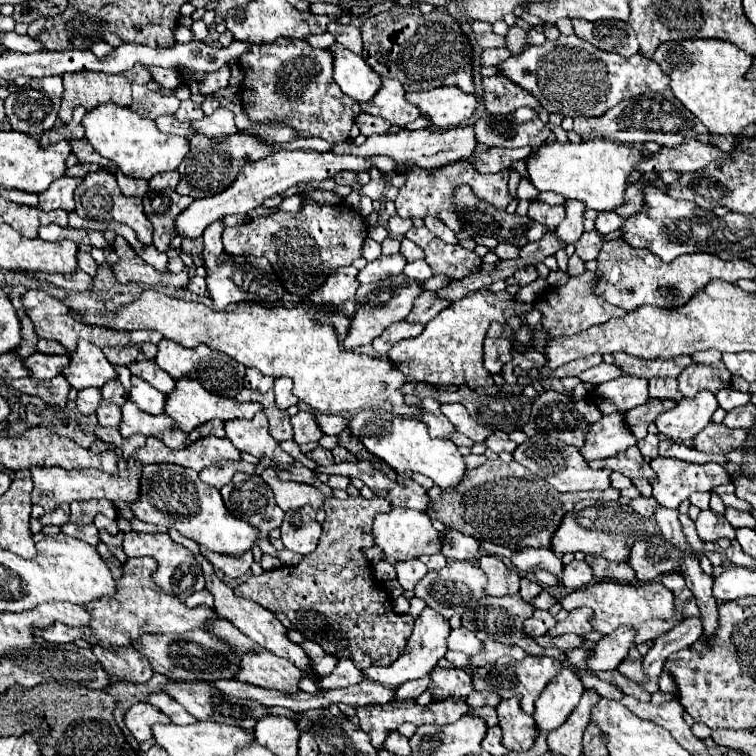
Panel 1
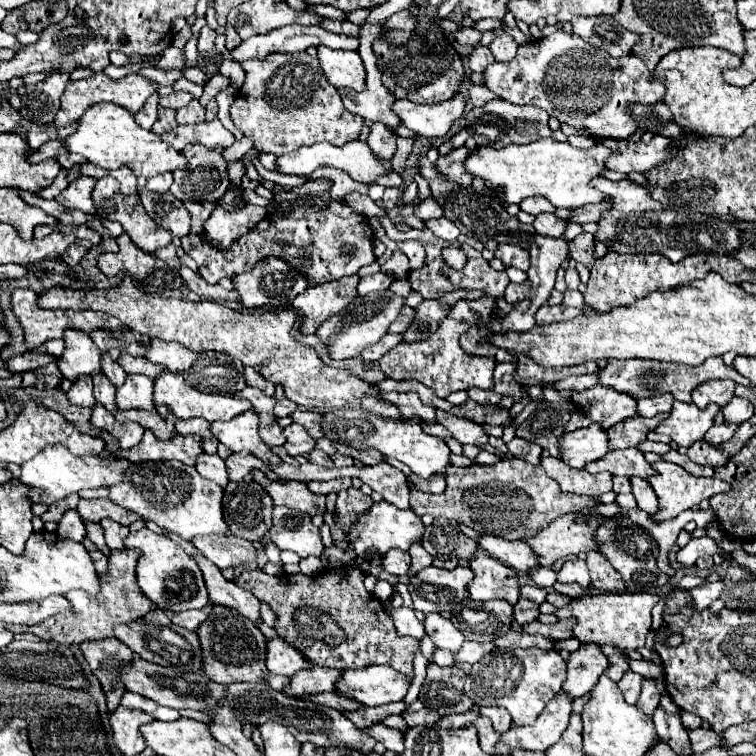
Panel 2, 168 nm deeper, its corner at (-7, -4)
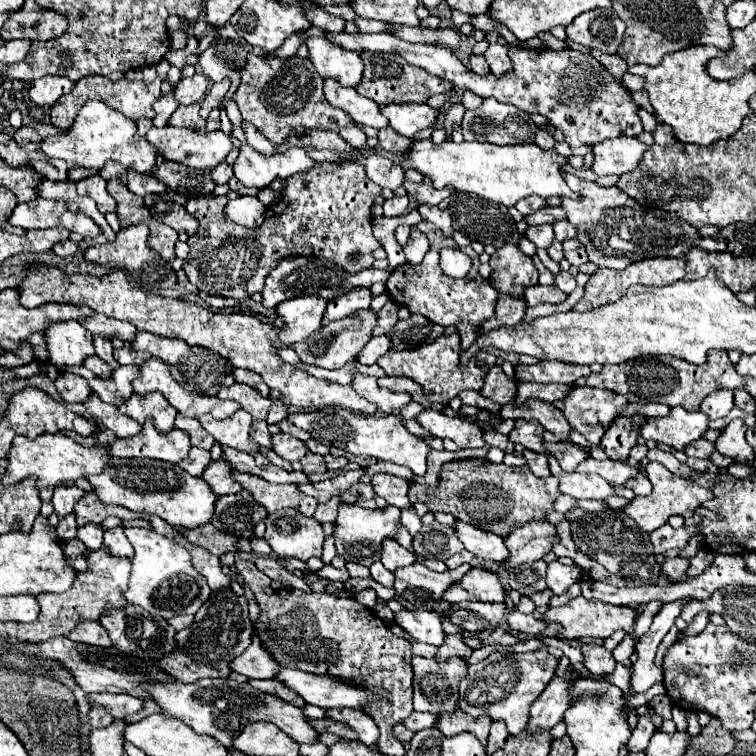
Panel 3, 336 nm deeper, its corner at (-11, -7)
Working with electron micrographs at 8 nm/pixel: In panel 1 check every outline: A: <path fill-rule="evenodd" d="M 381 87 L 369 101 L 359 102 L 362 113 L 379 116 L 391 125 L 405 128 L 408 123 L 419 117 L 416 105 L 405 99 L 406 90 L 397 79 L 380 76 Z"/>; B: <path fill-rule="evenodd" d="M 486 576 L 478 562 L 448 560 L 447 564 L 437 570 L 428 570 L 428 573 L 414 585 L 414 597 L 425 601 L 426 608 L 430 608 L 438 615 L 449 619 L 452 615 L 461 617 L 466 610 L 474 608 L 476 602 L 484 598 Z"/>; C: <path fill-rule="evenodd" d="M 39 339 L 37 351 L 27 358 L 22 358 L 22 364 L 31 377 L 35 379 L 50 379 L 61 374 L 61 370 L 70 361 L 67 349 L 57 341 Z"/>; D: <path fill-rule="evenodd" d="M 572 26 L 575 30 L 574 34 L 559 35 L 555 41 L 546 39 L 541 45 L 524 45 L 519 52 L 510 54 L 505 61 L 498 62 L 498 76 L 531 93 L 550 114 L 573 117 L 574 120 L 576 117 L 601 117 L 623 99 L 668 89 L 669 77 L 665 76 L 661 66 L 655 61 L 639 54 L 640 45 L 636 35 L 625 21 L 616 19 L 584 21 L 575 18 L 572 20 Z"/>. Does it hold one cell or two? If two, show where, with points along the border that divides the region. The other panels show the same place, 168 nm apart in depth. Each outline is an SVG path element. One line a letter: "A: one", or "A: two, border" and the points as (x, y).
A: one
B: one
C: two, border (37, 352), (52, 354), (67, 354)
D: two, border (573, 34), (581, 36), (602, 50), (617, 52), (628, 57), (636, 52), (638, 53)

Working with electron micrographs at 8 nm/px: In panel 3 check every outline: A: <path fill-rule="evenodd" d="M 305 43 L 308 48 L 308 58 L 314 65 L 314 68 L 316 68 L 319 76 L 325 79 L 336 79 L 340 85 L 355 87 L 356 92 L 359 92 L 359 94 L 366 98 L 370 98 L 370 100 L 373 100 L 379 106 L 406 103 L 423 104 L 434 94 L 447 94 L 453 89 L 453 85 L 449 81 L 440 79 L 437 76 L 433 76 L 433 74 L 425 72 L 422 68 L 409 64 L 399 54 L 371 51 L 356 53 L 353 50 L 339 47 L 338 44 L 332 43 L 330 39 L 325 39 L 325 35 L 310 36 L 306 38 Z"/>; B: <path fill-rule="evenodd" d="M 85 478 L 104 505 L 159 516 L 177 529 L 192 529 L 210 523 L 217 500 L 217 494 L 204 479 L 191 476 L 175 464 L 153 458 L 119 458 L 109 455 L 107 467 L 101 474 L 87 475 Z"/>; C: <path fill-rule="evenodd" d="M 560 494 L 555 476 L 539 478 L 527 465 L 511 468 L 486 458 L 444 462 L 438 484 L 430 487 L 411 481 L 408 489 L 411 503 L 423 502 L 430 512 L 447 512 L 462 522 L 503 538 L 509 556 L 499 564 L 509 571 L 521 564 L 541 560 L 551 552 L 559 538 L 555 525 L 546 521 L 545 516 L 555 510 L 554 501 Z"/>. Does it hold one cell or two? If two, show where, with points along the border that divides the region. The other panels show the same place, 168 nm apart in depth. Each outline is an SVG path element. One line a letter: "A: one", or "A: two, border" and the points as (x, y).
A: two, border (359, 53), (363, 69), (359, 82), (355, 87)
B: one
C: two, border (544, 519), (532, 519), (519, 525), (503, 539)

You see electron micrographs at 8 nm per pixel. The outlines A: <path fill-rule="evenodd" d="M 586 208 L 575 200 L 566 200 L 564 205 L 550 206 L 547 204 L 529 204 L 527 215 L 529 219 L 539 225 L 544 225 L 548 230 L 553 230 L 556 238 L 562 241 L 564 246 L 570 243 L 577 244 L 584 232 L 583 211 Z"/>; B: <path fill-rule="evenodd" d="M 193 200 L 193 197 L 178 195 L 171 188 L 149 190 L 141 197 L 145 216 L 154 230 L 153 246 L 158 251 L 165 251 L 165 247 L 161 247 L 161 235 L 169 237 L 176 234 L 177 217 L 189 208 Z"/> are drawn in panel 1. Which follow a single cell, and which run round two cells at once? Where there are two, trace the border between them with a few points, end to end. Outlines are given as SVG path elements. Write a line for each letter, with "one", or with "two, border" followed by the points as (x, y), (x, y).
A: two, border (564, 205), (565, 215), (553, 230)
B: one

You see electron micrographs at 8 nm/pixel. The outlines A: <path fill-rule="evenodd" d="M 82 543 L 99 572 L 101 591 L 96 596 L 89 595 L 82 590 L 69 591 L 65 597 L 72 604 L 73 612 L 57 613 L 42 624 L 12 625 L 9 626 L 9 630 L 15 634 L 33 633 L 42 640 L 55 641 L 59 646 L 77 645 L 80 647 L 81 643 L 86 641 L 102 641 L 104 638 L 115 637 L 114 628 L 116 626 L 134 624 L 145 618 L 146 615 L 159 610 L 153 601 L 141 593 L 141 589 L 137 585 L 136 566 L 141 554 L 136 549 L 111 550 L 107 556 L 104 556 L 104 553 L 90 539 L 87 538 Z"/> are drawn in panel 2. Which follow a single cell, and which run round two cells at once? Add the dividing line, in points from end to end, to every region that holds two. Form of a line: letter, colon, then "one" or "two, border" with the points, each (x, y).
A: two, border (108, 555), (108, 572), (99, 576)

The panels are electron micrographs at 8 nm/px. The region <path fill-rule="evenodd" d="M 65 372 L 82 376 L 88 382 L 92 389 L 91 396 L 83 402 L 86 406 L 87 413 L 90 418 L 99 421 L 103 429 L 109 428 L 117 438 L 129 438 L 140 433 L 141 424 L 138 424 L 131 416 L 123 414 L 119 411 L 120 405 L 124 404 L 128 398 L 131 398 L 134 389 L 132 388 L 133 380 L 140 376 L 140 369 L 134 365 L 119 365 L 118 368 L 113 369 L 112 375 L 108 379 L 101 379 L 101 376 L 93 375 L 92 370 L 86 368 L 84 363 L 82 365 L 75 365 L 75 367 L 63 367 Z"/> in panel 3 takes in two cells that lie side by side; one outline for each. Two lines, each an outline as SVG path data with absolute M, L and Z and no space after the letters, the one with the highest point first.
M82 365L75 367L63 367L65 372L82 376L88 382L92 393L97 394L102 401L116 407L124 404L131 398L134 389L133 380L140 376L140 369L134 365L119 365L113 369L112 375L108 379L101 379L101 376L93 375L92 370Z
M91 393L83 405L86 406L90 418L99 421L103 429L112 430L117 438L129 438L140 433L141 424L131 416L121 413L119 407L102 401L95 393Z

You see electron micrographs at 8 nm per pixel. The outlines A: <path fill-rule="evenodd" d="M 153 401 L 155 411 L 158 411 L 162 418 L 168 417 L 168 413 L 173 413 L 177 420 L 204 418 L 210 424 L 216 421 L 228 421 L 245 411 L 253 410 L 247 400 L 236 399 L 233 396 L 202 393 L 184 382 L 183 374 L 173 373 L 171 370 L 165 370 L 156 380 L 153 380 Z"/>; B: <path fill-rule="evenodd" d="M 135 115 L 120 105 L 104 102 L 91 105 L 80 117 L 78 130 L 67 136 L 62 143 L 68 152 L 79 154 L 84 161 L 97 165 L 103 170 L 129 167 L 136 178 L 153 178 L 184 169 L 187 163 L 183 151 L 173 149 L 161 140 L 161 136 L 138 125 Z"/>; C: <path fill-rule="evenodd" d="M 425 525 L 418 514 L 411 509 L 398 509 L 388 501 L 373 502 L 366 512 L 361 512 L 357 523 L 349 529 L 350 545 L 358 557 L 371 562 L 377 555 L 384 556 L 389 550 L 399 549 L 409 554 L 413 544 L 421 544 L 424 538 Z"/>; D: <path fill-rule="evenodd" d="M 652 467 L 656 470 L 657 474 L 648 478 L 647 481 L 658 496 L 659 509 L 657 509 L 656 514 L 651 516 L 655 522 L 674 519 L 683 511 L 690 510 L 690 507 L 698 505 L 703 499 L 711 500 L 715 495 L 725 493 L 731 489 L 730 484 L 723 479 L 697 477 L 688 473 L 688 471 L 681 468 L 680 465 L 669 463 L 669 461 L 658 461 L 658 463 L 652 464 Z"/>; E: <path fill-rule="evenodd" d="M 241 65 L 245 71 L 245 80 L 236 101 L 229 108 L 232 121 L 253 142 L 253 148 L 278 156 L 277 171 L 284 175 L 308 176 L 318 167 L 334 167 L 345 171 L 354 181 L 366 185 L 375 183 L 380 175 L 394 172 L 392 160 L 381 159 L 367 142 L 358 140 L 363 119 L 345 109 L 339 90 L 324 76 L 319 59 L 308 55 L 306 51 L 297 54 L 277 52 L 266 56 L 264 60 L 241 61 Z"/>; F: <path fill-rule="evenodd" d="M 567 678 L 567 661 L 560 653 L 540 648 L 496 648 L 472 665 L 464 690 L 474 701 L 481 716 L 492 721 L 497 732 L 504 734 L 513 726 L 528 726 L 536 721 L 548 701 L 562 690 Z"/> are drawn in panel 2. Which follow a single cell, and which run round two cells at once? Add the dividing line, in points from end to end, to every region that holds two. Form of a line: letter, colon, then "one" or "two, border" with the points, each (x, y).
A: one
B: one
C: one
D: one
E: two, border (357, 140), (354, 139), (339, 145), (318, 141), (278, 156)
F: two, border (476, 707), (478, 705), (502, 706), (511, 718), (513, 725)

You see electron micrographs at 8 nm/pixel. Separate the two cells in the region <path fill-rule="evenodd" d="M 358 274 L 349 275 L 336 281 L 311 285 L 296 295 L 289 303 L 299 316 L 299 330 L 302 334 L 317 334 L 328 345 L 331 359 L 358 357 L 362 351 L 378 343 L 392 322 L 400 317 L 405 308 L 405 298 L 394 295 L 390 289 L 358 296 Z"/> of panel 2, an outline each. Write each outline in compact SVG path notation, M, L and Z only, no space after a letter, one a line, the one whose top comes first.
M358 274L349 275L336 281L311 285L296 295L289 303L299 316L299 330L302 334L315 333L323 321L340 313L355 297L360 282Z
M390 289L357 296L340 313L333 314L327 321L319 325L316 334L328 345L331 359L349 359L358 357L362 351L374 343L378 343L392 322L400 317L405 308L405 298L394 295Z

